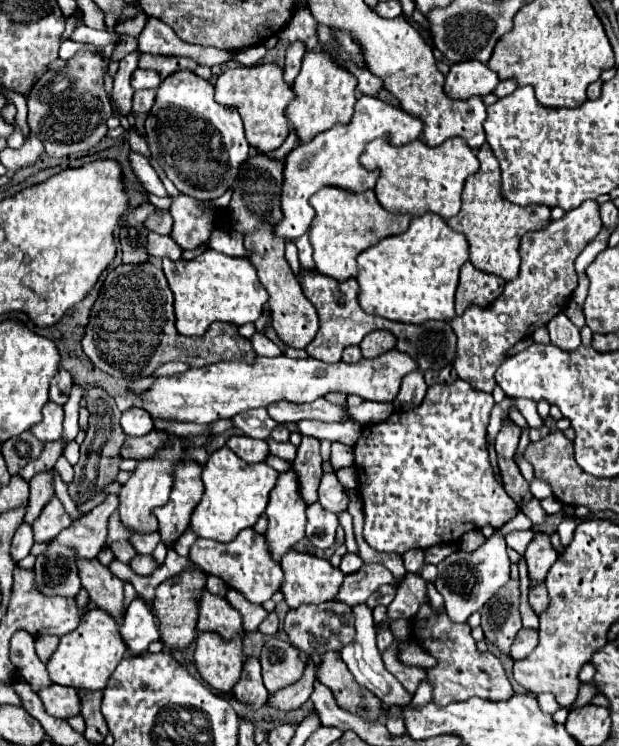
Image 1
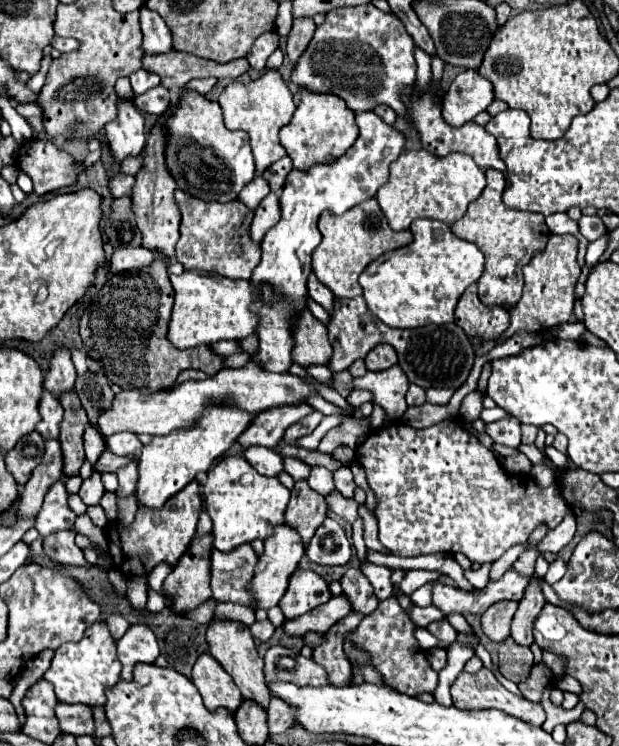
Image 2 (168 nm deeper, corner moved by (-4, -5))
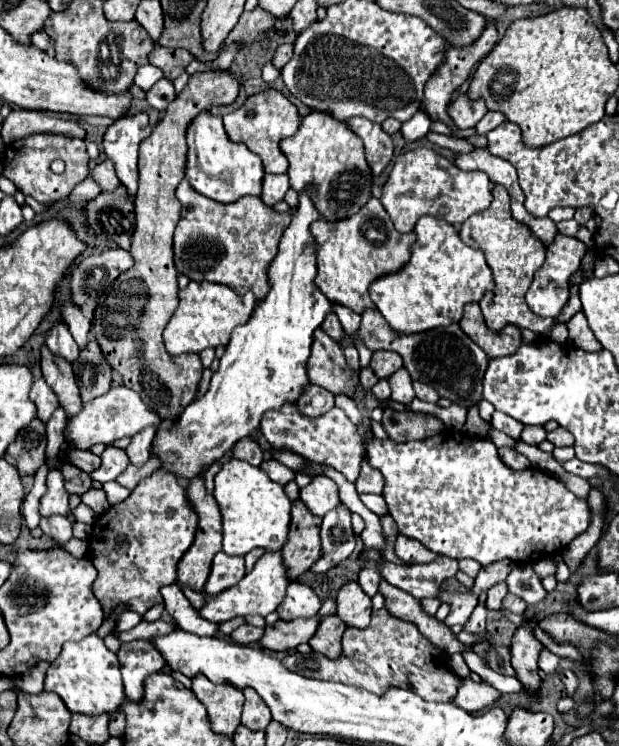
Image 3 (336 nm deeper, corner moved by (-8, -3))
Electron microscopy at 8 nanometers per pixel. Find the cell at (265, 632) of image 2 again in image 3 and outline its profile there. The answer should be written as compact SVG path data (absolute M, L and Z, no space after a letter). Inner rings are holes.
M242 624L240 628L236 628L232 632L232 638L238 644L250 644L250 642L260 640L262 638L262 632L264 632L264 628L258 628L258 626L252 626L252 624Z

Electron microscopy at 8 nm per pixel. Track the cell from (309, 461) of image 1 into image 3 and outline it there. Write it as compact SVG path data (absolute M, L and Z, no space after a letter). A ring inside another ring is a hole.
M300 498L292 502L290 532L282 548L290 580L296 580L320 558L320 524L322 516L312 516L312 512L306 508L306 504L302 504Z

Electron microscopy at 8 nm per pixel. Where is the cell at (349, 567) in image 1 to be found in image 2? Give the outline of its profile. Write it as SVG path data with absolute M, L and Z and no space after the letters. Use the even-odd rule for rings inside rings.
M348 568L340 582L342 582L342 594L350 600L352 612L370 614L376 610L378 598L374 598L374 588L358 568Z

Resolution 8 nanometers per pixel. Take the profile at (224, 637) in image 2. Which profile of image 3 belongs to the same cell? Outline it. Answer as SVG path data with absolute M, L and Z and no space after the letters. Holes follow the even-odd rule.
M246 688L244 696L246 696L246 702L242 712L242 724L248 726L250 730L264 730L272 720L270 708L262 704L262 698L258 696L258 692L254 692L254 688Z

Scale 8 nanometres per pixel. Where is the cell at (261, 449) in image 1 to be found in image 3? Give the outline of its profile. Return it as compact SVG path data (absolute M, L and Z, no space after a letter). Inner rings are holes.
M270 458L270 460L266 460L266 462L262 462L260 464L260 468L270 476L270 480L274 480L274 482L278 482L278 484L286 484L286 482L290 482L290 480L294 480L294 476L296 476L296 472L294 470L290 470L290 468L286 468L284 464L280 464L278 460L274 460L274 458Z

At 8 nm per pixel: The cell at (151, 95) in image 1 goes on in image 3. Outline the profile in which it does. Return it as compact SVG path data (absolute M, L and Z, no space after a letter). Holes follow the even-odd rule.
M166 78L158 80L148 92L146 92L146 102L156 108L156 110L164 110L172 100L176 98L176 92L174 92L174 84Z

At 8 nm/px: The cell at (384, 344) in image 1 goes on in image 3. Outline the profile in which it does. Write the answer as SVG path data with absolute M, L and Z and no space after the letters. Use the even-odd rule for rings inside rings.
M378 350L378 352L372 354L370 368L374 370L374 374L378 378L388 378L392 372L396 372L398 368L402 368L402 358L396 352Z

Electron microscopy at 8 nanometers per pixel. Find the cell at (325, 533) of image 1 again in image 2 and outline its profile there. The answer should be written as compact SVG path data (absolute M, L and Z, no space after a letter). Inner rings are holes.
M332 518L324 520L306 550L306 556L320 566L342 566L350 560L350 554L352 550L346 532Z

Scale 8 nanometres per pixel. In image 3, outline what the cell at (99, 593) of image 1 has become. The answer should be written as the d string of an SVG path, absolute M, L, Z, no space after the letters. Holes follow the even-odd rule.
M50 516L40 520L40 528L46 536L50 536L56 544L66 546L72 538L72 520L68 516Z

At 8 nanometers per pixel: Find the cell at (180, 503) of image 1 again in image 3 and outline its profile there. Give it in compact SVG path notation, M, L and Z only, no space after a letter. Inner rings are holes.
M156 470L152 476L140 480L140 484L124 502L112 506L94 522L94 530L90 536L90 552L94 556L92 564L98 570L94 596L100 600L104 614L112 614L118 604L128 604L130 610L144 614L154 604L162 604L160 586L176 582L176 564L194 542L194 534L198 530L198 514L188 500L188 490L180 484L182 482L178 482L168 472ZM166 508L172 508L174 516L166 516Z

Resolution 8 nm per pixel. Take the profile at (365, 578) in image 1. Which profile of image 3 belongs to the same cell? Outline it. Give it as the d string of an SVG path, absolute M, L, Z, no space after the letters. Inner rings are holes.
M316 614L312 618L298 618L298 620L278 620L272 626L266 626L266 634L260 640L262 648L270 650L290 650L302 642L308 642L314 632L318 630L322 616Z

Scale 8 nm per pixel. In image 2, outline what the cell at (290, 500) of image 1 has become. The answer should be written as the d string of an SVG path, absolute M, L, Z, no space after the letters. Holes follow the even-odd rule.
M284 524L278 526L278 530L274 530L274 536L270 536L264 542L264 554L258 558L258 566L254 568L254 578L248 584L248 590L256 602L254 610L268 610L280 602L280 598L288 588L288 580L292 572L298 568L302 556L304 556L304 546L302 540L298 538L298 532L290 530L290 526Z

